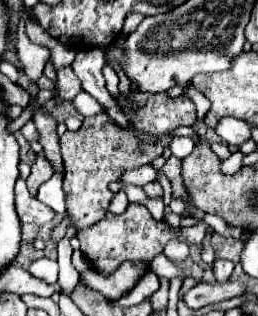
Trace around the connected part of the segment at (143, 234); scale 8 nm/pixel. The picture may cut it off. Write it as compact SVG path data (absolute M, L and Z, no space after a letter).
M129 204L129 208L123 214L115 216L115 214L109 212L109 214L105 214L103 220L95 222L89 228L83 228L77 234L77 238L81 242L81 252L85 254L85 258L99 272L105 272L105 270L115 270L125 260L145 260L145 262L151 262L153 256L159 254L171 238L185 240L187 244L195 244L195 242L201 242L207 234L213 234L213 228L209 228L204 221L201 221L193 228L181 230L181 234L175 236L167 224L157 222L153 216L149 216L149 212L147 212L147 208L143 204Z

